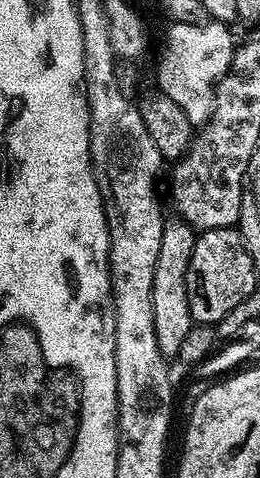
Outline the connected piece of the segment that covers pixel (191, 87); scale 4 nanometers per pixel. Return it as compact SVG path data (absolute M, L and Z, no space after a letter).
M209 21L206 25L172 23L168 31L168 44L160 55L160 68L156 79L162 95L174 101L189 117L196 129L203 128L216 108L217 84L232 70L234 42L227 26Z

